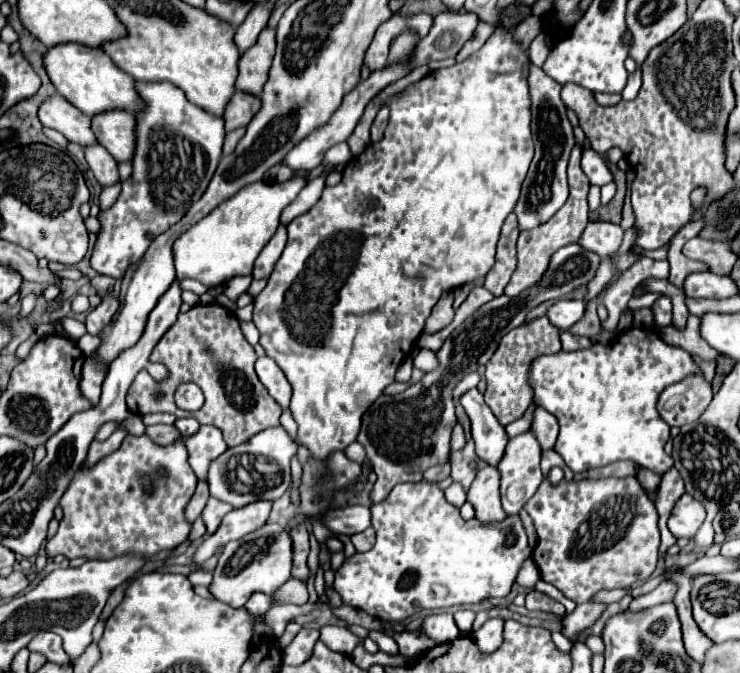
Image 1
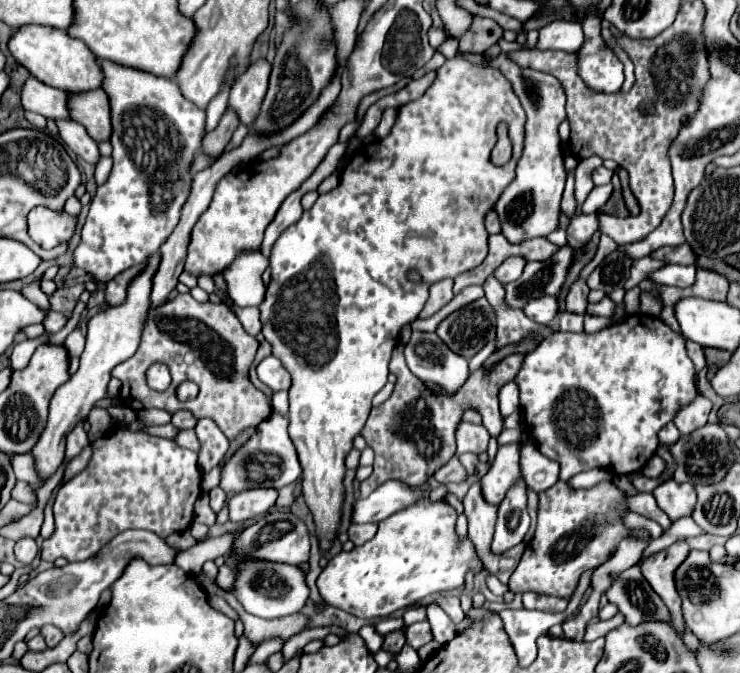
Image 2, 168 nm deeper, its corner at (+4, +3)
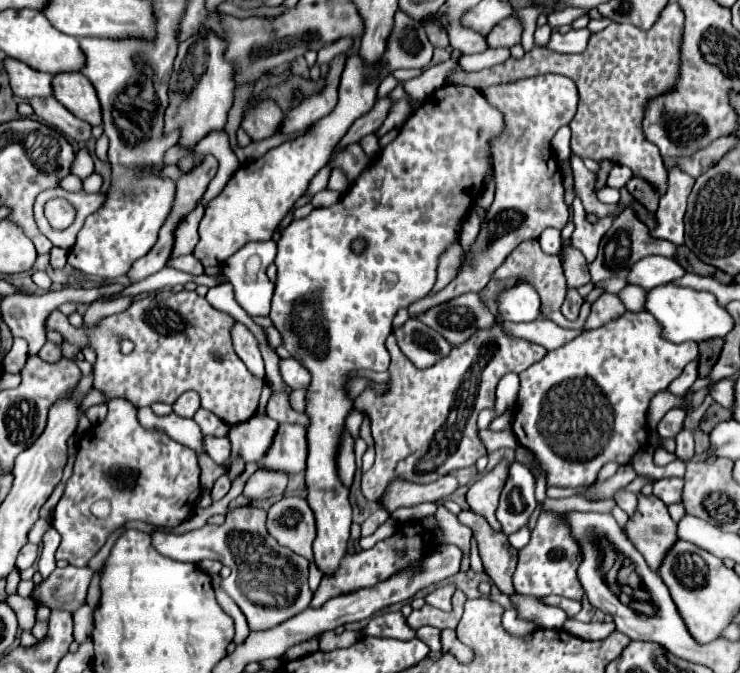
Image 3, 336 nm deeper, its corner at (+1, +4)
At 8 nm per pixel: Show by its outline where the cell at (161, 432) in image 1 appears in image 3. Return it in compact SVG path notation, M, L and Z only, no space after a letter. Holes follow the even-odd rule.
M204 437L206 439L206 451L216 463L226 463L230 459L232 443L228 437Z

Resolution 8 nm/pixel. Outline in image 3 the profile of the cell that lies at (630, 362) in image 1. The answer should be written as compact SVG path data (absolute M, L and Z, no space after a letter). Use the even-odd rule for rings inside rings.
M626 311L624 315L620 315L618 319L598 327L598 329L592 329L592 331L584 331L582 335L578 335L576 339L572 339L570 343L554 349L554 351L548 351L544 355L544 359L540 359L538 363L534 363L532 367L524 369L520 373L520 391L518 391L518 401L516 401L516 413L514 413L514 425L512 425L512 431L514 435L518 437L520 445L528 447L540 461L542 469L546 471L546 485L548 487L588 487L588 485L594 485L596 483L596 477L598 477L598 471L610 463L610 461L616 461L620 465L628 463L631 460L632 455L642 449L648 441L648 435L646 435L646 415L648 415L648 405L650 405L650 399L658 393L658 391L664 391L670 381L674 381L682 369L694 361L698 357L698 345L694 341L686 341L686 343L670 343L666 339L662 339L660 335L660 325L656 325L656 319L650 315L650 313L632 313L632 311Z

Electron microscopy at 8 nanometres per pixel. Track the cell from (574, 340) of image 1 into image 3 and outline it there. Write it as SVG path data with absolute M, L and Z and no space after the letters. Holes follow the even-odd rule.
M568 289L566 291L566 297L564 297L564 303L562 303L562 315L566 319L576 319L578 317L578 311L580 311L580 305L582 305L582 297L578 295L576 289Z

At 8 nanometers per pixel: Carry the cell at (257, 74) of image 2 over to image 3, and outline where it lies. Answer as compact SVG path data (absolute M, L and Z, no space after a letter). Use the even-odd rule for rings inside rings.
M262 101L260 105L254 105L242 121L242 129L250 135L252 141L262 141L272 135L276 135L276 127L280 127L280 119L284 119L284 113L274 101Z

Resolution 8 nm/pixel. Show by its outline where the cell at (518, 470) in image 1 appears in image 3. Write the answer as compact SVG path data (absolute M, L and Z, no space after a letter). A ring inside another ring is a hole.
M500 461L490 473L482 475L466 493L466 503L470 505L470 509L478 511L478 515L482 515L494 531L500 531L500 523L496 519L496 505L508 477L508 467L508 461Z

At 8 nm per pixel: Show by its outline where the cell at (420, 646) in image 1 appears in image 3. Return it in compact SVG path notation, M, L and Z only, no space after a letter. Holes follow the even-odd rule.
M420 627L418 631L416 631L416 637L418 639L422 639L432 651L440 651L442 647L440 647L440 629L436 629L436 627Z

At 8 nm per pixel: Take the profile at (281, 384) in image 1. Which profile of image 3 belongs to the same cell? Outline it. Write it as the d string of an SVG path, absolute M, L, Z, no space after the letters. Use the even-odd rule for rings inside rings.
M280 359L280 371L282 371L284 383L292 389L302 389L310 385L310 379L312 379L310 371L306 371L306 367L296 359Z

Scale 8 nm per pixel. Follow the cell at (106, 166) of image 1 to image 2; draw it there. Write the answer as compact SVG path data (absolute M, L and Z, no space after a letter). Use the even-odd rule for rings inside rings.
M57 120L57 128L59 128L59 134L65 140L65 144L79 158L83 158L85 162L91 162L91 164L99 162L101 154L99 154L97 142L87 134L87 130L79 122L75 122L75 120Z

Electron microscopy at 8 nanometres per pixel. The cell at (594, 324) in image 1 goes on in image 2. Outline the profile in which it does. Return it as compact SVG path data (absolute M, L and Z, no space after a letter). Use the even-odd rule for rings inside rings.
M577 280L573 282L569 294L567 294L567 312L573 312L573 314L585 314L587 312L587 296L589 296L589 286L585 284L585 280Z

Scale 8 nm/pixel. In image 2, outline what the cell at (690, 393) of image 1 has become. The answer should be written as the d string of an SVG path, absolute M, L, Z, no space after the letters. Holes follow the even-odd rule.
M697 394L693 402L687 406L681 406L677 410L677 416L673 418L673 424L679 428L681 434L691 434L693 430L701 428L707 422L707 416L711 412L711 400Z

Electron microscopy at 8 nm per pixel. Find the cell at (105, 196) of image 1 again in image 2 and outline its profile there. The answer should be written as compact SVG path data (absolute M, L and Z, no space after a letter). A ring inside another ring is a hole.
M101 158L97 164L97 170L95 170L97 186L101 186L109 178L109 172L111 172L111 158Z

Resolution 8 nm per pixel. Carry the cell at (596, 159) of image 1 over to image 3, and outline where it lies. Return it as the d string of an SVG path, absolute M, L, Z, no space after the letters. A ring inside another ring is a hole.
M614 165L612 171L610 171L610 177L608 177L608 187L616 187L616 189L622 189L632 177L632 171L624 165Z

